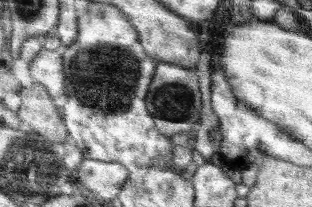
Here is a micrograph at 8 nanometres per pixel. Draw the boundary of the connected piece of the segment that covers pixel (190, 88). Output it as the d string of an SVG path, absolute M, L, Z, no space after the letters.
M157 62L146 96L146 106L159 133L171 138L175 134L189 132L190 129L197 127L197 122L200 122L201 93L198 75L189 69Z

